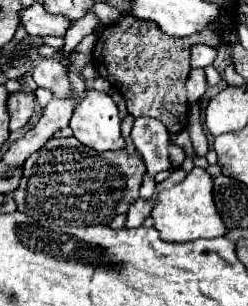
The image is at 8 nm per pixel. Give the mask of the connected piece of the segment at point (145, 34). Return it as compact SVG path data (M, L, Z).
M122 16L120 22L106 26L92 52L96 72L108 80L126 100L130 116L152 116L158 118L170 134L178 134L188 122L188 98L186 80L190 74L190 46L196 42L220 48L220 34L212 30L202 30L200 34L186 38L170 38L164 34L156 22L138 20L132 16Z

